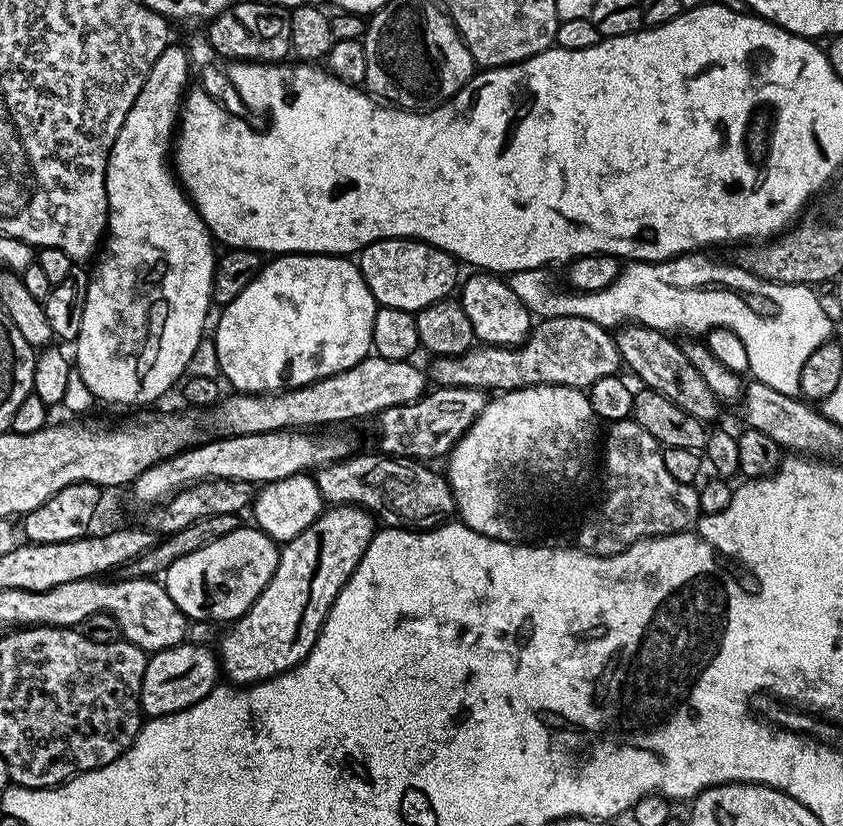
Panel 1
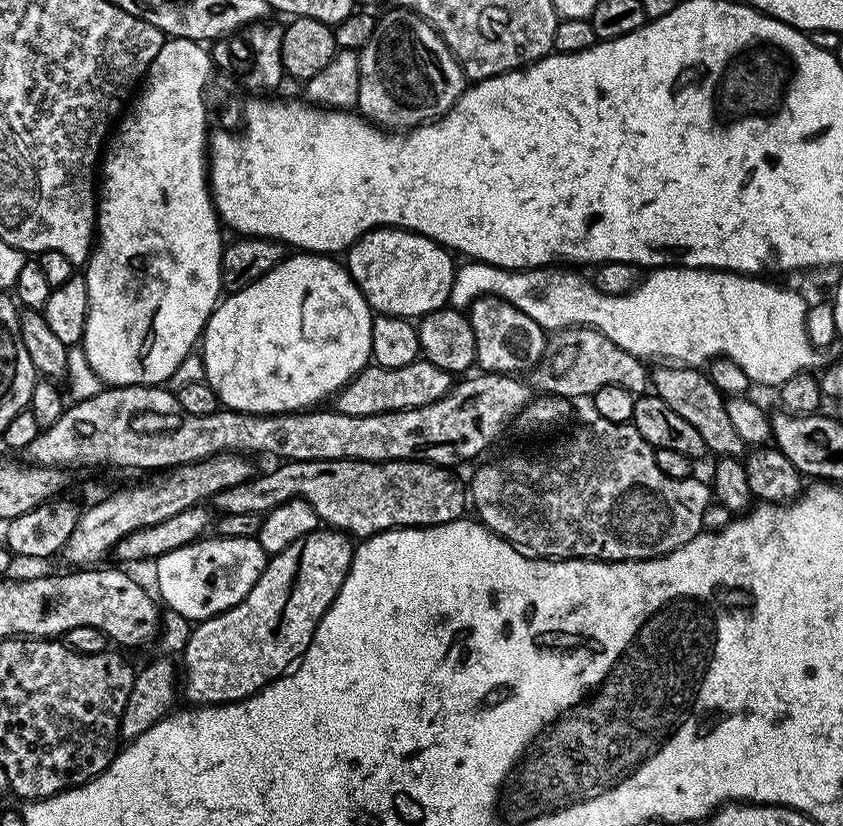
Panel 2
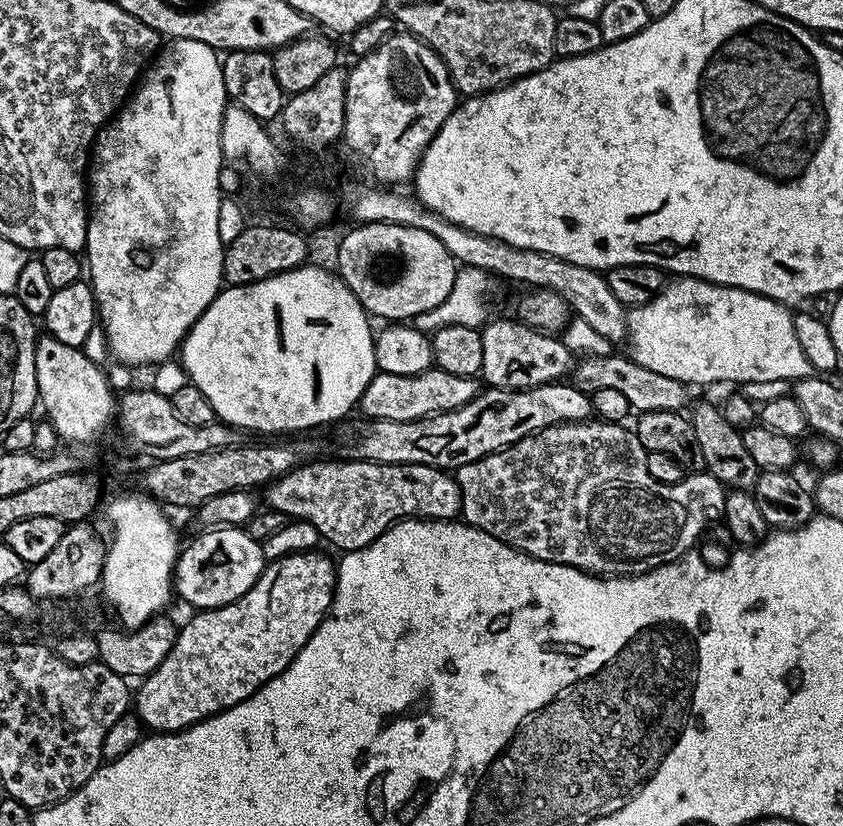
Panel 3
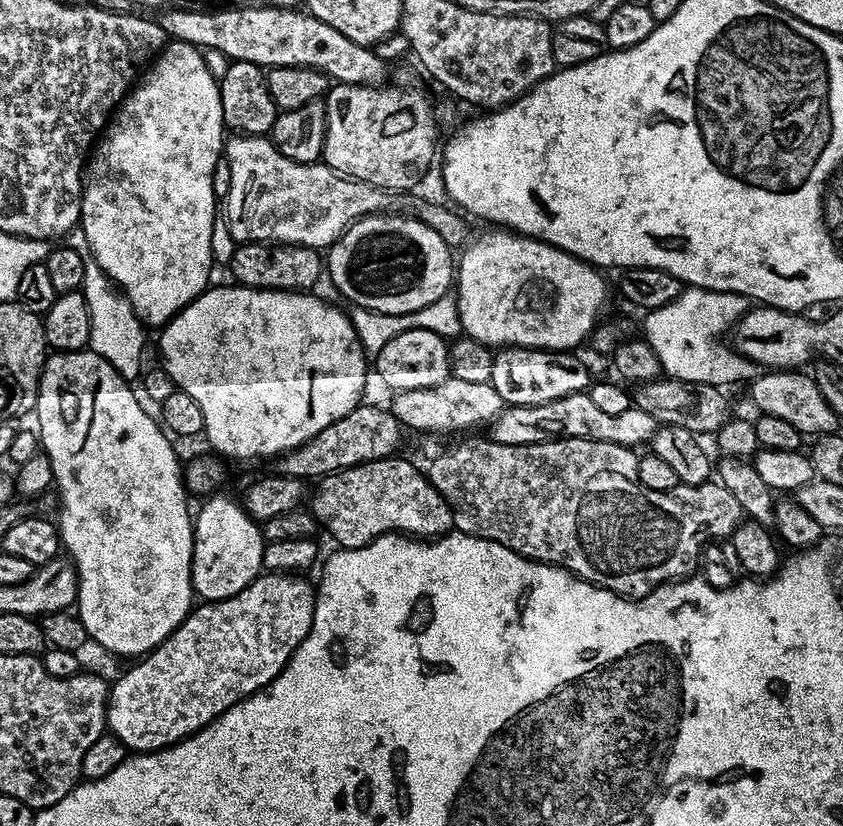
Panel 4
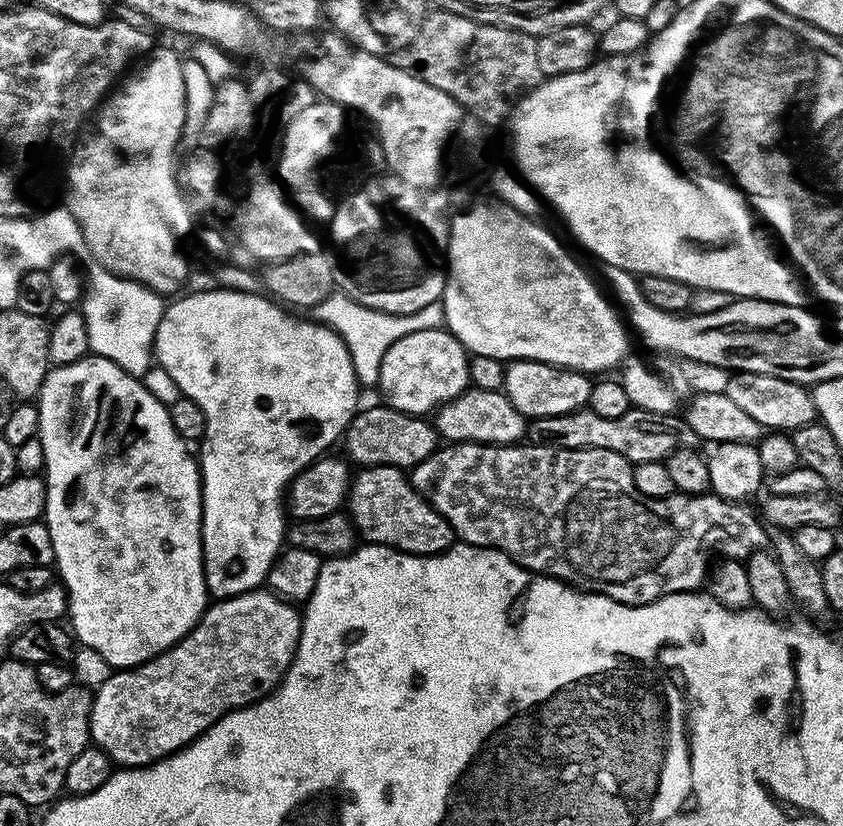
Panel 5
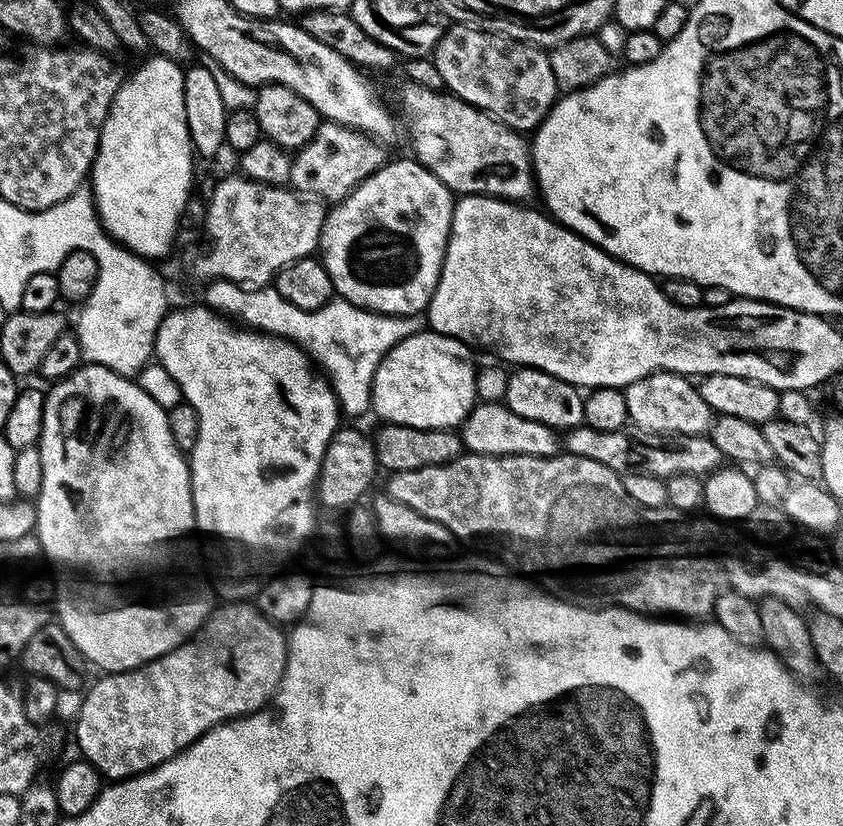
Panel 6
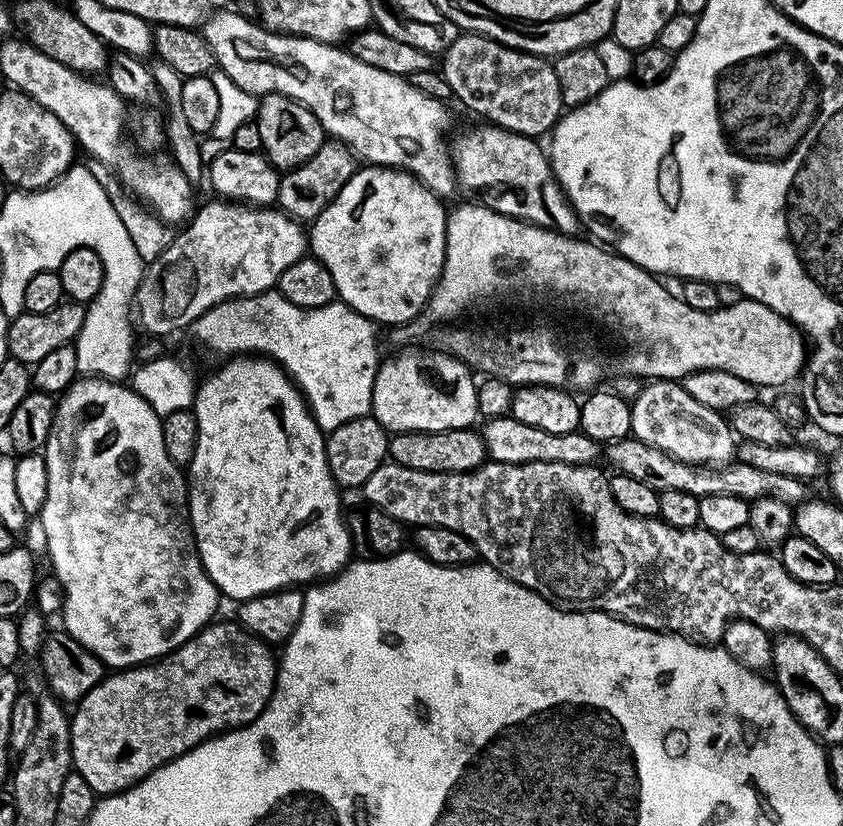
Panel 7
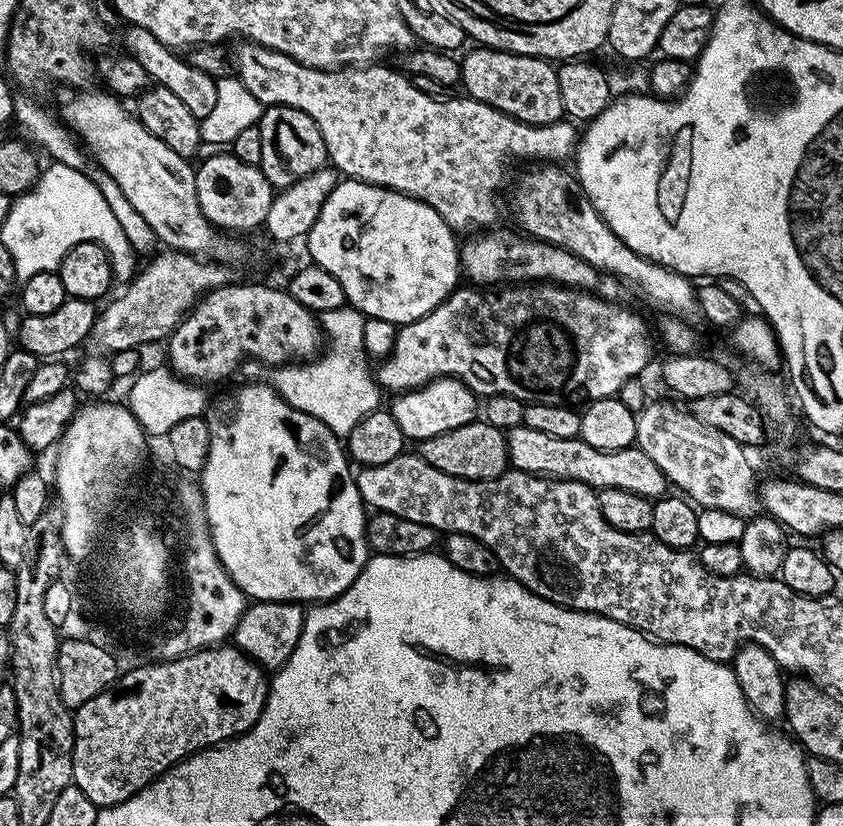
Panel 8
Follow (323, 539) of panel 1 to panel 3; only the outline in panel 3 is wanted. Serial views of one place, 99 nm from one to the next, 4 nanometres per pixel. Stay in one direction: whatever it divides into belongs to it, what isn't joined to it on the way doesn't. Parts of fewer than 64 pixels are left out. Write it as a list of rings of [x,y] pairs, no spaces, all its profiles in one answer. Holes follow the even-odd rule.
[[[313,550],[311,552],[295,552],[289,556],[283,556],[277,560],[271,561],[265,567],[264,572],[256,580],[254,586],[250,586],[250,590],[246,590],[246,594],[242,594],[242,598],[238,598],[233,604],[223,604],[220,608],[205,608],[197,611],[196,616],[192,616],[188,621],[181,623],[178,628],[177,640],[173,644],[173,648],[162,660],[162,664],[156,670],[139,681],[140,689],[134,692],[134,712],[140,717],[140,723],[145,729],[151,730],[153,733],[162,732],[181,732],[183,728],[189,728],[192,724],[205,720],[207,716],[217,716],[224,709],[234,706],[238,702],[242,702],[246,698],[250,698],[260,689],[261,684],[270,682],[275,676],[280,676],[290,666],[290,662],[302,650],[302,646],[306,646],[306,642],[314,634],[314,630],[318,630],[318,626],[324,621],[328,614],[328,609],[332,607],[332,598],[336,590],[336,570],[337,565],[334,560],[328,556],[323,556],[323,551]]]

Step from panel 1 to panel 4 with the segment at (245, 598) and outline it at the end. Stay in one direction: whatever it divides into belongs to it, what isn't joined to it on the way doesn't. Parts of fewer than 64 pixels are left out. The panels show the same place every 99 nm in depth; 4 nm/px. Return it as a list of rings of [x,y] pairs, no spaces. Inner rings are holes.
[[[213,494],[194,516],[192,530],[192,591],[201,601],[228,600],[238,594],[250,581],[261,575],[264,568],[264,545],[266,543],[261,525],[250,519],[243,503],[231,500],[224,494]]]

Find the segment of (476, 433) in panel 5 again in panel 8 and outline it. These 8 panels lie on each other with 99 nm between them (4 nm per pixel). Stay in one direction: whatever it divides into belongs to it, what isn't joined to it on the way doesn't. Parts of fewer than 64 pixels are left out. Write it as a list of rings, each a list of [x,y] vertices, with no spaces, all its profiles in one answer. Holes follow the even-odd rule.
[[[524,423],[506,433],[508,438],[508,463],[515,471],[529,472],[531,476],[546,476],[558,480],[577,480],[597,490],[618,488],[630,490],[649,498],[659,498],[669,491],[668,480],[646,458],[641,448],[635,446],[607,452],[590,446],[579,438],[554,438],[542,430],[530,430]]]

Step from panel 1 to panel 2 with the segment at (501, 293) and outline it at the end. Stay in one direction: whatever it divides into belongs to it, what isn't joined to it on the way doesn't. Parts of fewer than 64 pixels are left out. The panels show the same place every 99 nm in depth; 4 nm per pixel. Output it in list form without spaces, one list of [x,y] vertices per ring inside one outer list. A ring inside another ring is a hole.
[[[479,296],[466,312],[470,326],[474,326],[476,364],[484,372],[524,374],[544,356],[546,330],[518,306],[497,296]]]

